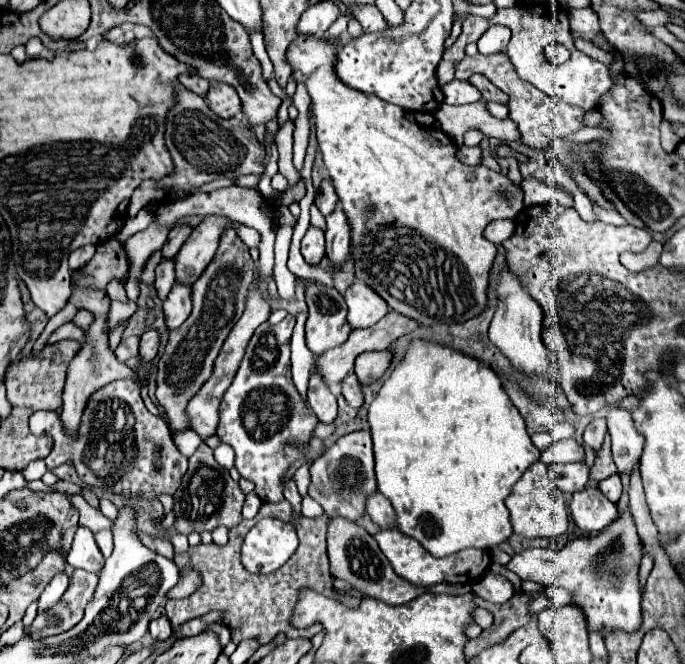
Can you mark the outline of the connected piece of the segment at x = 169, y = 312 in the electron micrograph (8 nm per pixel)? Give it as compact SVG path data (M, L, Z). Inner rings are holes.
M174 284L174 288L170 290L166 302L164 302L164 320L166 320L166 328L178 328L192 310L192 300L190 300L190 290L192 286L182 286L182 284Z

